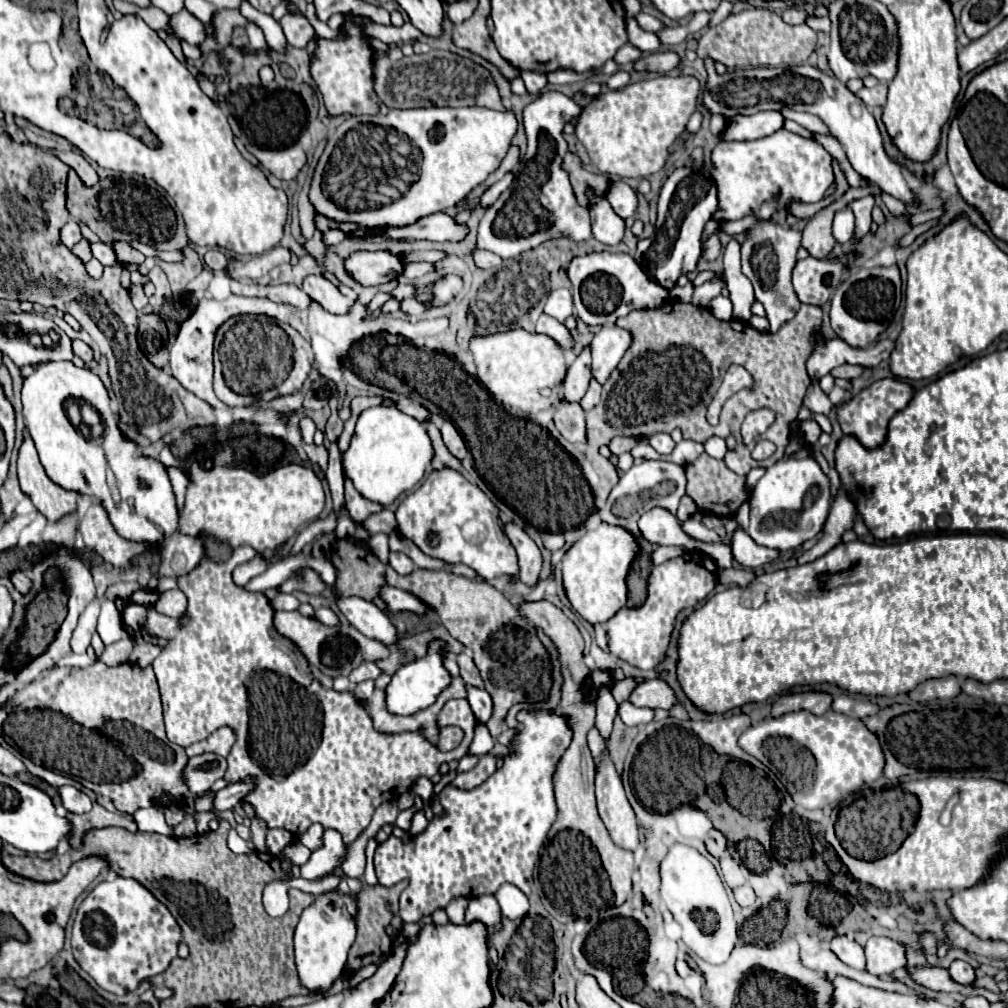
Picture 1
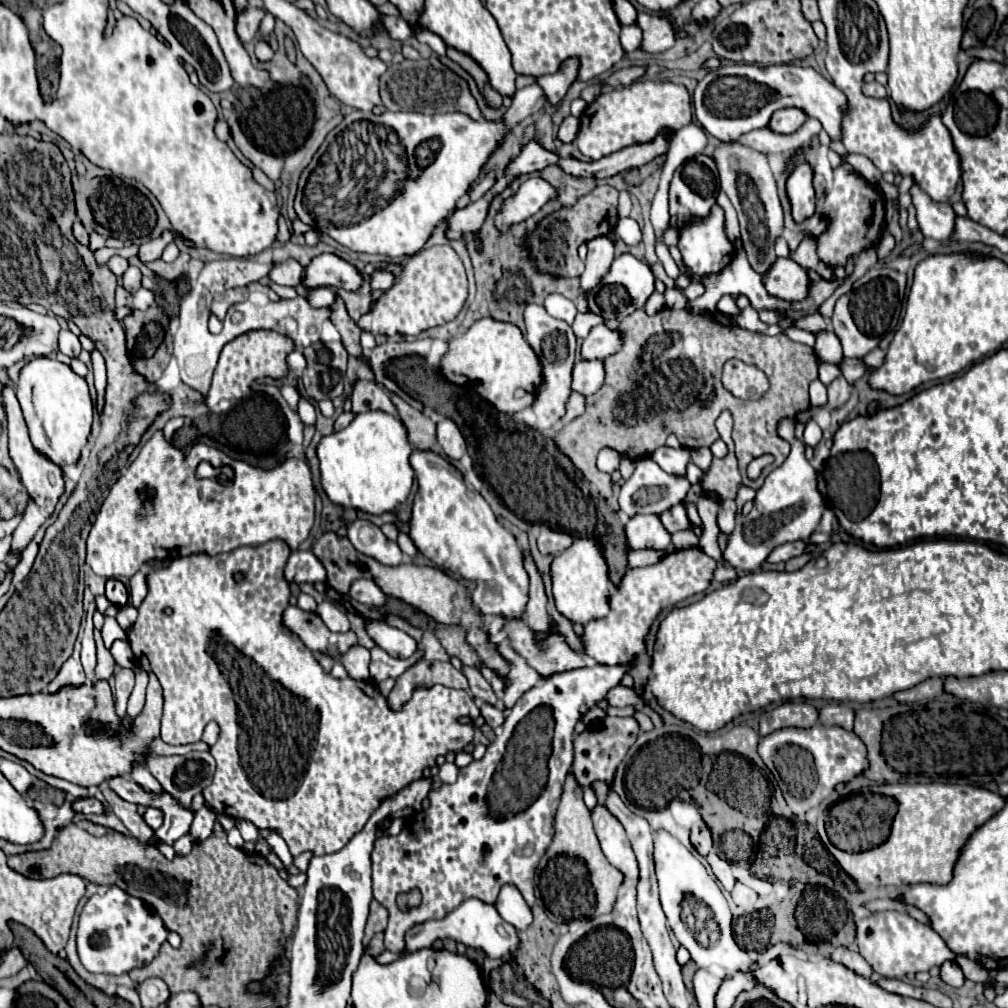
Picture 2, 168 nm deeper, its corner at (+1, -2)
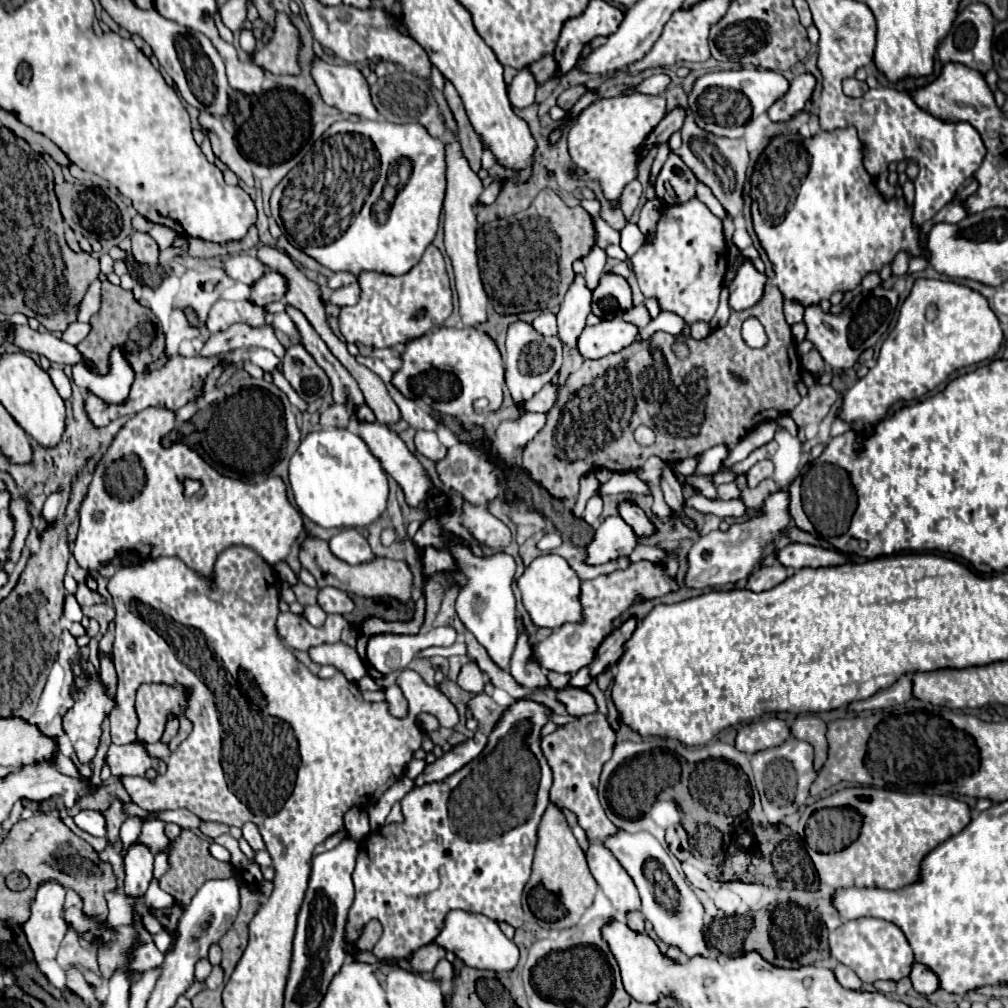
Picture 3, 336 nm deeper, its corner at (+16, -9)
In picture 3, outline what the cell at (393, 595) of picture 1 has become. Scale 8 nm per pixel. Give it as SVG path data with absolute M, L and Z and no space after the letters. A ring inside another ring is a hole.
M322 588L318 592L318 604L324 612L332 612L332 614L348 614L354 610L352 598L338 588Z

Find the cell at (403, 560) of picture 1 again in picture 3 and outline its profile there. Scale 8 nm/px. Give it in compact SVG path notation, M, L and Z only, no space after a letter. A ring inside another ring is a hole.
M346 528L330 538L330 550L336 558L348 564L362 564L374 560L374 552L368 540L354 528Z

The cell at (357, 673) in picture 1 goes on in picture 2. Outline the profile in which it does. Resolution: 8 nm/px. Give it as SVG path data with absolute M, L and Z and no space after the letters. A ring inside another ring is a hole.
M355 645L351 647L351 651L339 657L339 663L347 669L351 679L361 679L361 681L369 679L369 649Z

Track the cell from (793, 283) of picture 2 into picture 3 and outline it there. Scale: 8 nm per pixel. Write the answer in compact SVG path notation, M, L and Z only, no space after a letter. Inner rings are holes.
M726 216L726 220L724 220L724 236L726 236L728 248L730 248L730 256L736 256L736 258L742 260L734 282L728 284L730 306L734 310L746 310L746 308L750 308L750 306L760 302L760 298L764 296L764 288L766 288L766 280L768 278L766 278L764 272L758 272L754 268L750 258L746 258L738 250L736 244L732 244L732 234L734 234L734 222L732 222L732 218Z

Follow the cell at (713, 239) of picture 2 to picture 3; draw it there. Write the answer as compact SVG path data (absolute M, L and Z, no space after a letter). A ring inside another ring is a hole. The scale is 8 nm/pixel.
M698 198L684 206L666 206L652 244L644 242L630 258L630 266L638 276L644 296L658 298L662 310L680 314L688 324L694 320L708 322L718 308L718 296L728 270L728 248L722 236L722 222Z

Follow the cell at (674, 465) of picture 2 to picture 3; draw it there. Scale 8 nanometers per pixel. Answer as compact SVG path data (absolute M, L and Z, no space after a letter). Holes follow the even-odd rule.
M664 464L662 468L662 476L660 476L660 490L664 494L666 504L674 510L676 516L682 514L682 504L684 504L684 496L682 496L682 484L674 474L672 464Z

